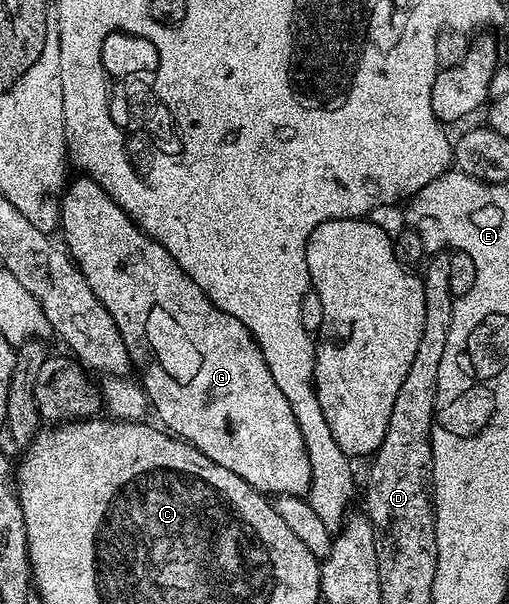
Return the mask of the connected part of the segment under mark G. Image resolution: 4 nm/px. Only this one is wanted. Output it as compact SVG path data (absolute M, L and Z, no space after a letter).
M85 175L79 176L79 178L79 181L71 180L65 186L60 198L60 234L62 233L63 239L66 240L64 249L84 275L88 287L92 287L96 299L100 299L100 303L104 303L108 315L112 315L112 319L116 319L116 327L124 339L124 347L128 347L133 368L142 372L140 384L146 390L147 402L152 406L153 412L154 409L158 412L159 419L163 421L159 422L173 436L187 441L189 445L195 445L201 453L208 455L208 459L212 459L220 467L228 467L228 471L232 471L232 475L244 479L259 493L274 497L306 497L310 492L312 467L308 459L304 435L300 435L300 427L292 415L292 407L288 407L288 399L284 399L284 391L280 391L280 387L276 387L276 379L272 379L272 371L268 371L268 363L264 363L262 348L258 346L257 339L250 334L248 327L244 327L244 323L240 323L240 319L216 308L208 299L208 295L204 295L202 288L183 271L180 263L176 263L176 259L172 259L170 252L160 242L153 241L145 231L139 229L133 219L97 183Z

